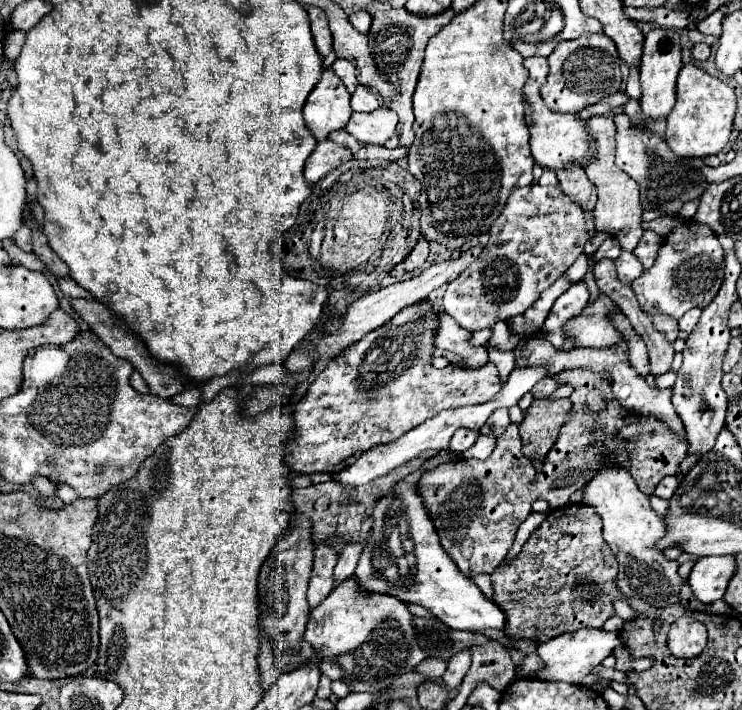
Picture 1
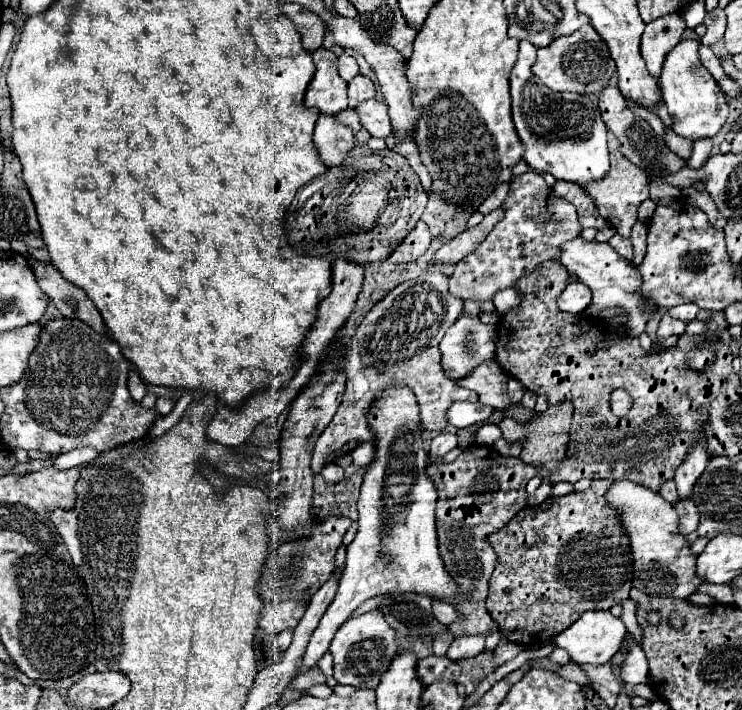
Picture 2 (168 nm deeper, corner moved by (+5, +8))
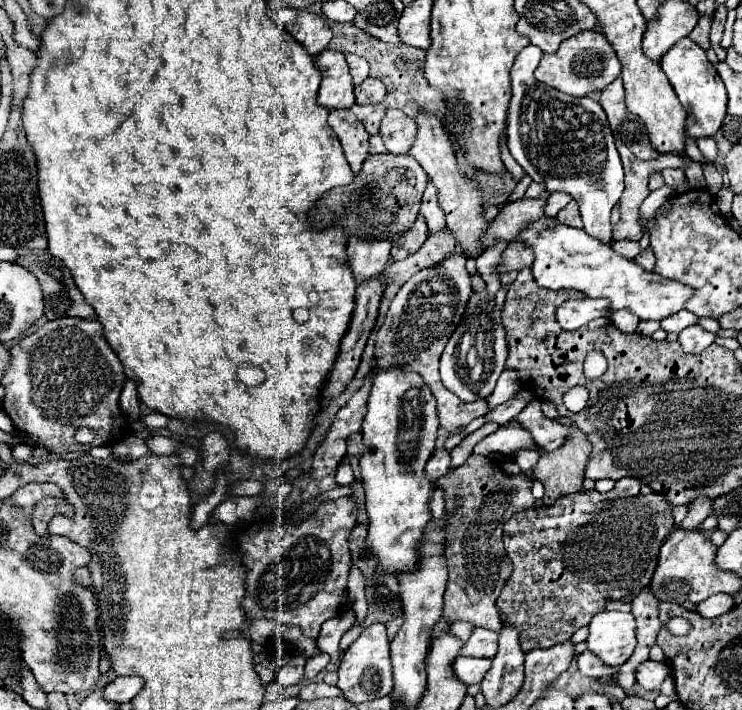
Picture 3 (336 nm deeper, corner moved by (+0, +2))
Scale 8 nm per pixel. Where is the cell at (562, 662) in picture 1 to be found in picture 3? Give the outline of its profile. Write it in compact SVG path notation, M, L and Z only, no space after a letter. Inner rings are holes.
M600 612L592 618L588 650L612 668L622 666L636 644L636 620L630 612Z

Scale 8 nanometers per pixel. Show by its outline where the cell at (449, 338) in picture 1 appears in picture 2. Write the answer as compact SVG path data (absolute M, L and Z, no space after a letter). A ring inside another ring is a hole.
M489 360L483 362L479 366L475 366L469 374L465 374L463 378L457 380L459 386L463 388L471 388L479 394L479 402L489 404L493 408L505 408L511 404L509 396L507 396L507 380L509 376L505 374L505 370L497 370L497 362Z

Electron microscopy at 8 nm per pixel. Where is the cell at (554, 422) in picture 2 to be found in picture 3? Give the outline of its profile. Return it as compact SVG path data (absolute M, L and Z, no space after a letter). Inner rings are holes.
M572 428L570 440L554 452L544 452L534 468L534 478L544 484L544 506L552 506L558 498L582 490L584 470L590 460L592 444L584 432Z

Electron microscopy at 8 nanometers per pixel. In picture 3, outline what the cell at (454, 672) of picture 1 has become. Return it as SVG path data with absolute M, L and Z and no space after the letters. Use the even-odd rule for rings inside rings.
M476 628L470 636L470 640L462 648L462 656L476 656L476 658L494 658L498 650L498 634Z

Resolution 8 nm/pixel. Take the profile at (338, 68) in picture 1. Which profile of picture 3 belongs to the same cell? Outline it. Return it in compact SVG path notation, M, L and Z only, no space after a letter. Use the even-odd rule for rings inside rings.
M346 54L346 62L350 66L350 76L354 80L354 84L360 84L368 78L368 62L362 56L356 54Z

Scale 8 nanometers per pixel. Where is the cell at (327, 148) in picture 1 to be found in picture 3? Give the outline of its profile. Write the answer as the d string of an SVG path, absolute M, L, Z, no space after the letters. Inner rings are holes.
M332 110L328 116L328 124L336 132L350 168L354 170L354 174L358 174L362 168L362 162L368 156L370 136L364 124L350 110Z

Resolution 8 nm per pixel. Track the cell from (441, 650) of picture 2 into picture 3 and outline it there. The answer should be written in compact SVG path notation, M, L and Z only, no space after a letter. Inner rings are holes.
M454 622L454 624L450 624L450 630L460 638L460 640L468 640L470 638L470 634L472 634L472 630L474 630L474 624L470 624L470 622Z

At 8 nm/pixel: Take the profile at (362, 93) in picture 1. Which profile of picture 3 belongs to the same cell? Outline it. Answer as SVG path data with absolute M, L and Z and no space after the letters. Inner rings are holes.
M368 76L362 84L358 84L354 88L354 94L356 94L356 104L360 104L360 106L378 104L386 96L386 86L378 78L370 78Z

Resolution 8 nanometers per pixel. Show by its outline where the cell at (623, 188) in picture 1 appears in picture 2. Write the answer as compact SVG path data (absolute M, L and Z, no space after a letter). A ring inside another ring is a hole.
M607 132L607 140L609 140L609 156L611 156L611 168L609 174L605 174L605 178L601 178L599 182L589 182L587 184L587 194L595 200L597 210L601 214L601 218L607 220L609 226L613 226L617 230L619 236L629 238L633 224L637 222L637 208L643 200L649 198L649 184L647 184L647 174L645 170L641 170L641 166L631 164L621 152L619 152L619 142L613 136L613 132Z

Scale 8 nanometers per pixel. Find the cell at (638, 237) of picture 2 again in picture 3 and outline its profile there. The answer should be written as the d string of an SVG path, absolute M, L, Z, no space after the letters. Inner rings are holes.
M646 248L644 252L640 252L640 254L634 258L634 262L636 262L636 264L640 264L646 272L650 272L650 270L654 268L654 264L656 264L656 258L654 258L652 250L650 250L650 248Z

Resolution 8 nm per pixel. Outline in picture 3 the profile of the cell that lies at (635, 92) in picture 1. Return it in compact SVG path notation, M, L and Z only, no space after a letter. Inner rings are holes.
M687 137L686 139L686 146L685 146L685 154L691 157L691 159L699 164L711 164L707 159L705 159L697 144L696 140L691 137Z

